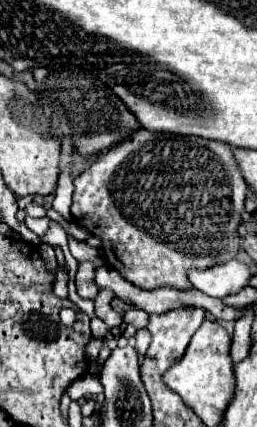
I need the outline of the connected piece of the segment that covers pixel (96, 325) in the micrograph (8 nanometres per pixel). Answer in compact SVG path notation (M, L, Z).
M89 307L85 313L89 313L89 317L91 317L91 333L93 333L93 337L99 337L99 339L105 339L107 335L109 335L109 327L93 313L93 309Z

